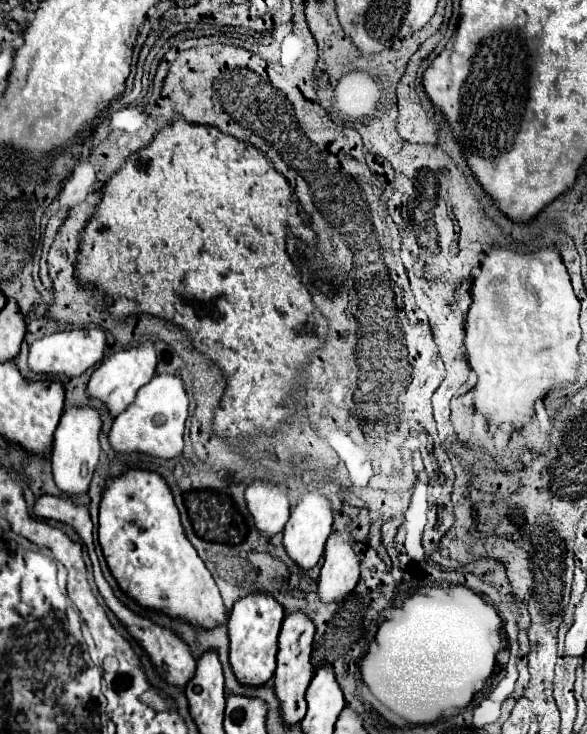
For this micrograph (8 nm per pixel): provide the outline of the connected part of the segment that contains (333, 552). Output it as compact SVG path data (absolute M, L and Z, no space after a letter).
M336 530L326 540L324 564L318 580L322 602L340 602L360 580L360 556L350 530Z

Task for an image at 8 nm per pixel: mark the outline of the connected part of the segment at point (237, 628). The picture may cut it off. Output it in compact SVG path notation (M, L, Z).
M248 594L236 600L228 618L230 664L242 684L264 684L272 680L278 654L278 632L284 618L284 608L270 594Z

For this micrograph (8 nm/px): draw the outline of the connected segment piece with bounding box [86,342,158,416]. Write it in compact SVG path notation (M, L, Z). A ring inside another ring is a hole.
M144 342L136 348L114 352L94 370L86 390L92 398L98 398L102 404L106 404L114 416L118 416L124 408L128 408L134 402L136 392L152 380L152 376L156 374L156 364L158 364L158 356L152 342Z

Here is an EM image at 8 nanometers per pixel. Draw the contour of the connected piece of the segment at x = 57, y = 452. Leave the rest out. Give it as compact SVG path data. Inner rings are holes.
M72 406L64 410L60 424L54 432L54 446L52 446L54 482L62 492L70 492L70 496L76 496L88 490L88 484L92 480L100 456L100 442L98 442L100 430L102 430L102 412L98 408Z

